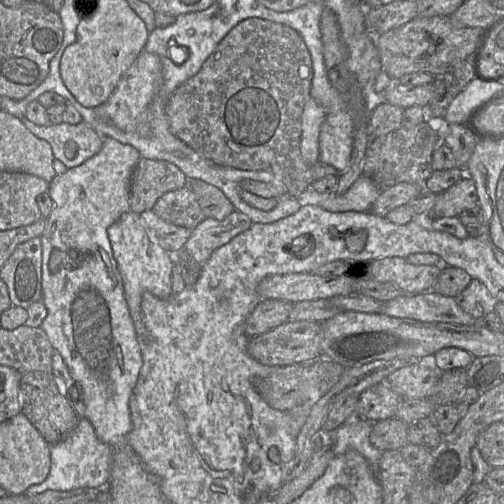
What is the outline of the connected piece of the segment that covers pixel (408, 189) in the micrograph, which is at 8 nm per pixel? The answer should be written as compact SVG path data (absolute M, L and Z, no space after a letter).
M401 182L381 189L370 211L385 217L394 208L408 204L413 198L420 195L423 190L425 190L423 185L409 182Z

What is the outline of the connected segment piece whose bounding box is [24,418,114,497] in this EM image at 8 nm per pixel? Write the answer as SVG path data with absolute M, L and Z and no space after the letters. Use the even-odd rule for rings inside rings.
M80 419L75 430L62 442L50 447L50 469L46 479L30 486L25 495L36 496L48 490L71 491L81 488L98 488L108 483L111 474L114 449L102 442L86 419Z

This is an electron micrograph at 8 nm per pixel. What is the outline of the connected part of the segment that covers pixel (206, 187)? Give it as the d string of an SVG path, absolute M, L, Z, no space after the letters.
M195 179L189 181L189 187L196 195L201 210L207 218L222 220L235 210L231 201L216 186Z

